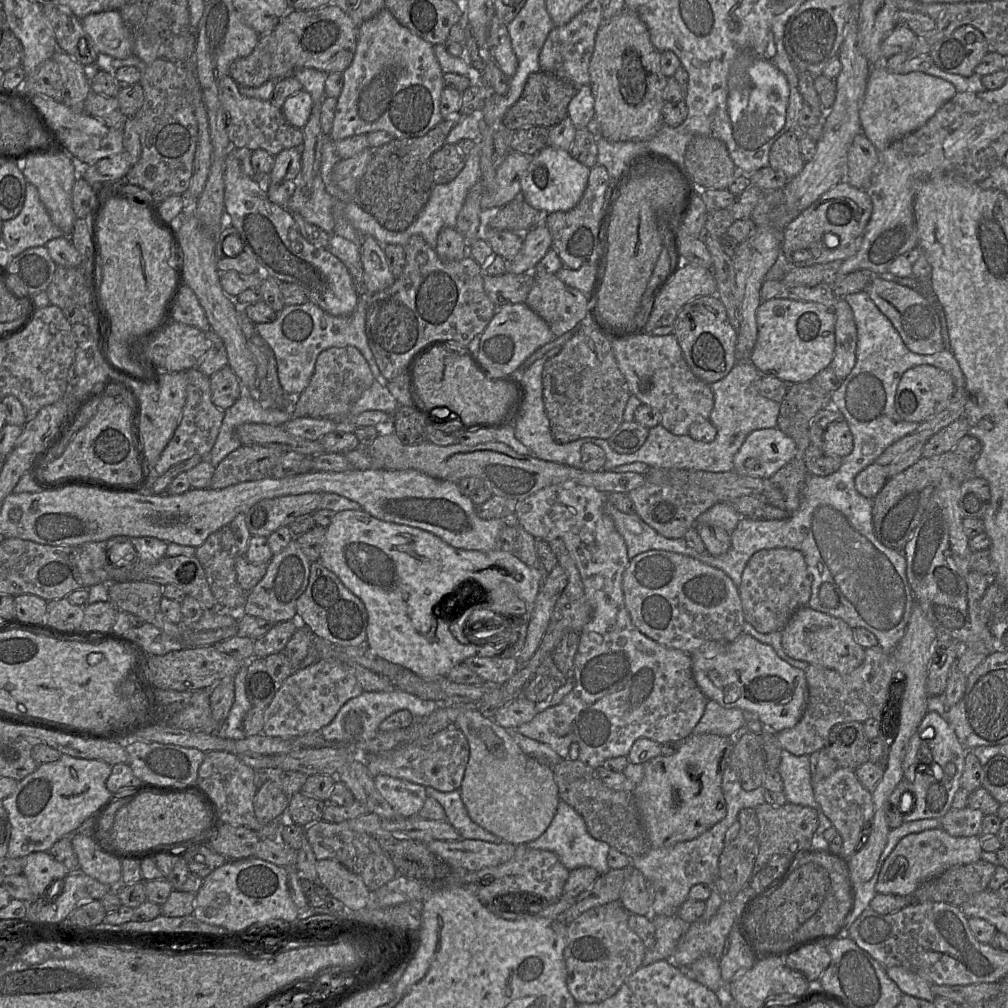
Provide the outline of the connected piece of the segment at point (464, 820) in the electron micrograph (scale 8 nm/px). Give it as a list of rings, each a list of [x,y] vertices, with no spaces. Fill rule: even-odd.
[[[426,787],[427,796],[435,798],[444,808],[446,820],[457,830],[463,839],[476,839],[491,843],[501,843],[502,839],[472,821],[462,801],[459,790],[439,791]]]

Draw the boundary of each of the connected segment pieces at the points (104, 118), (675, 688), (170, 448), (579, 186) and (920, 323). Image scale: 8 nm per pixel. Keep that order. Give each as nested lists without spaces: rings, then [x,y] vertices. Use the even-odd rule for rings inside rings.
[[[90,91],[84,102],[84,112],[90,114],[108,127],[123,130],[128,119],[120,110],[116,97],[108,97]]]
[[[566,482],[563,484],[547,486],[524,499],[518,500],[513,517],[513,521],[521,526],[526,532],[531,534],[536,540],[545,540],[546,542],[550,542],[554,539],[563,540],[579,571],[584,586],[585,596],[592,608],[592,616],[580,632],[579,646],[574,659],[574,667],[571,675],[575,680],[575,686],[559,704],[555,706],[542,705],[539,712],[531,721],[520,725],[515,731],[526,737],[547,744],[562,760],[578,760],[593,769],[601,767],[603,762],[607,759],[621,756],[626,757],[637,739],[646,738],[659,744],[665,744],[667,742],[682,742],[692,734],[693,729],[704,713],[708,701],[693,677],[690,654],[658,644],[642,634],[632,623],[624,604],[624,593],[622,588],[623,573],[628,566],[630,559],[627,555],[627,547],[624,538],[616,530],[613,520],[604,511],[607,501],[608,494],[605,492],[599,491],[592,486]]]
[[[191,368],[185,372],[187,375],[185,405],[173,437],[154,466],[154,473],[157,476],[162,476],[171,467],[194,455],[208,457],[217,440],[224,418],[224,411],[217,408],[211,400],[210,377],[197,368]]]
[[[549,145],[531,157],[521,179],[521,193],[524,200],[538,211],[568,211],[581,200],[589,174],[590,168],[572,158],[568,151]]]
[[[879,275],[865,287],[878,310],[891,322],[905,346],[913,353],[932,355],[944,349],[937,313],[920,293],[901,285],[895,277]]]

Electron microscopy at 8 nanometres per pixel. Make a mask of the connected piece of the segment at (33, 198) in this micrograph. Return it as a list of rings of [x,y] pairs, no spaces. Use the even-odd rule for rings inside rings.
[[[27,183],[23,208],[17,217],[3,222],[1,237],[3,260],[14,258],[29,248],[45,246],[64,235],[52,222],[37,188]]]

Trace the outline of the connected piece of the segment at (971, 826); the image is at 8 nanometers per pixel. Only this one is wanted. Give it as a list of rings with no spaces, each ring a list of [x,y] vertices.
[[[965,807],[960,810],[952,808],[941,818],[941,829],[954,837],[980,836],[983,813]]]

